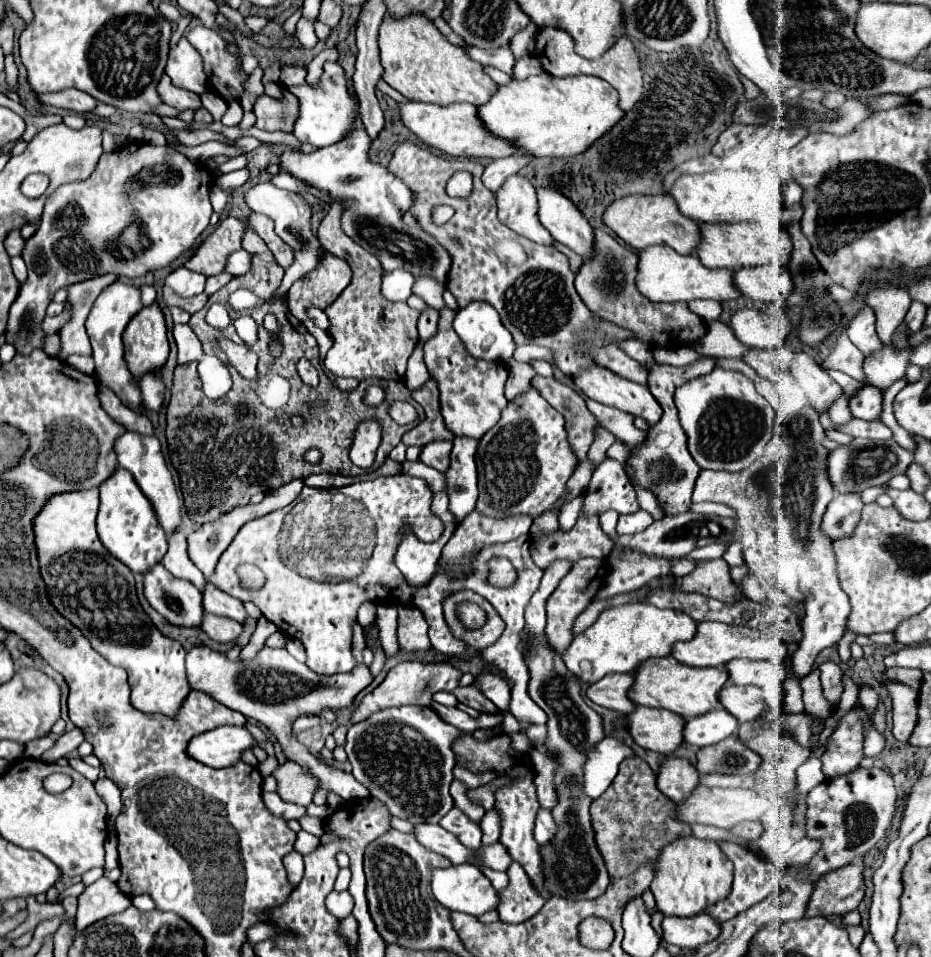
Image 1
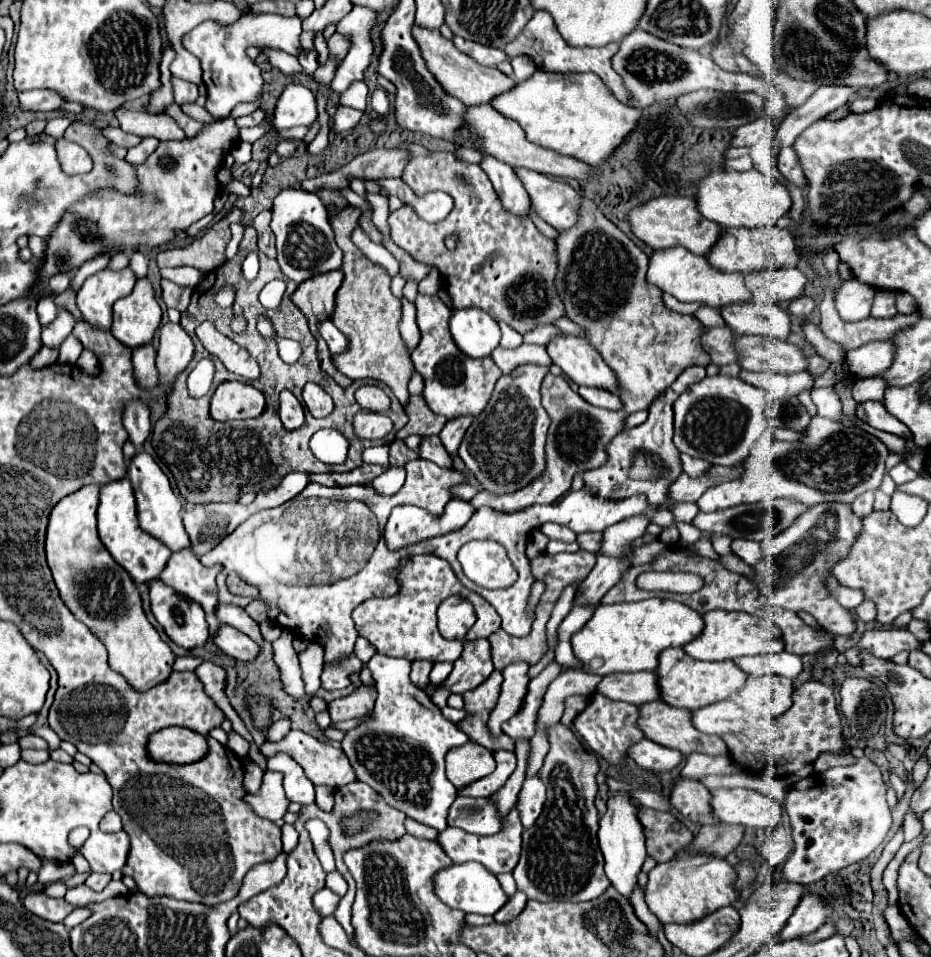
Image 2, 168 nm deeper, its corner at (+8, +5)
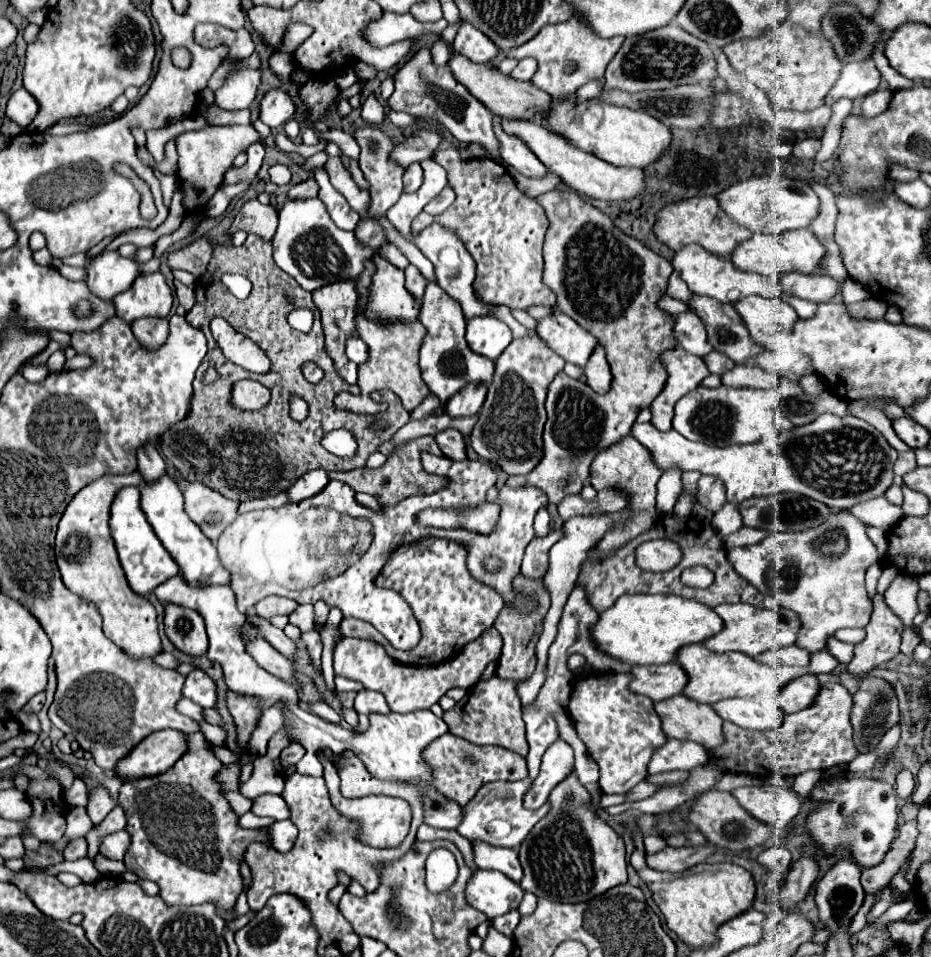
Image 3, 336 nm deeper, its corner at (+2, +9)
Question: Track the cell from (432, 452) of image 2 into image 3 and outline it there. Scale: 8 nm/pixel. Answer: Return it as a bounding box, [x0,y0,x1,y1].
[435,428,467,460]

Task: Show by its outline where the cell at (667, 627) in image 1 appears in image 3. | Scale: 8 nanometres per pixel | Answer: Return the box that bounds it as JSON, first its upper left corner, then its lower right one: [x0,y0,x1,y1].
[591,594,721,666]

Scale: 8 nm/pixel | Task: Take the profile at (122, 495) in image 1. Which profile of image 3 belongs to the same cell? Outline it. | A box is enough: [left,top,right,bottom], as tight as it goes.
[109,486,179,596]

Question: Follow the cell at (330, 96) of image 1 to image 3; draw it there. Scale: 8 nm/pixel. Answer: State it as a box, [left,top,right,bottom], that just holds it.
[261,90,295,128]

